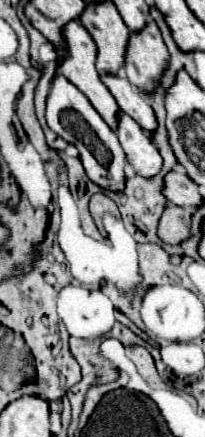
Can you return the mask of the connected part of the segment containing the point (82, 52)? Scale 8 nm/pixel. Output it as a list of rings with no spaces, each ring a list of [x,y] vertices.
[[[69,21],[67,25],[63,25],[61,29],[63,33],[63,41],[67,43],[67,49],[61,53],[61,61],[59,61],[59,67],[57,71],[61,75],[65,75],[73,85],[77,85],[91,101],[91,105],[97,109],[97,113],[103,117],[103,121],[115,129],[115,111],[119,109],[119,105],[115,103],[113,95],[109,93],[109,89],[103,85],[103,81],[99,79],[99,73],[95,69],[95,41],[91,39],[91,35],[85,31],[85,27],[79,23],[79,21]]]

